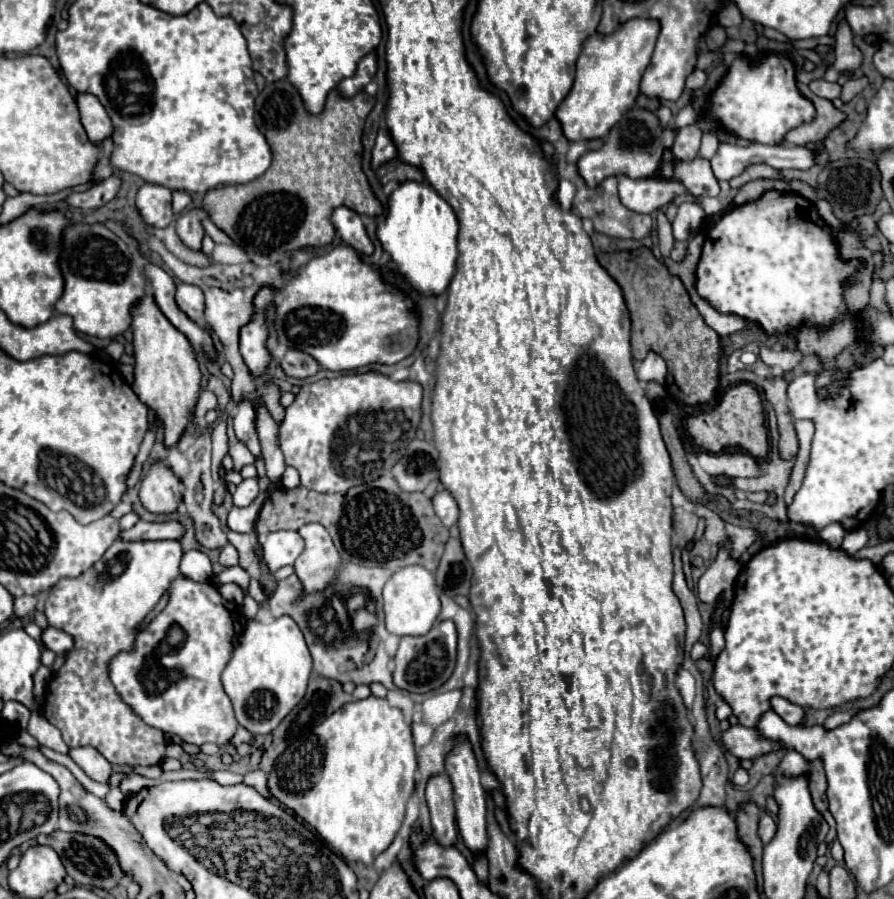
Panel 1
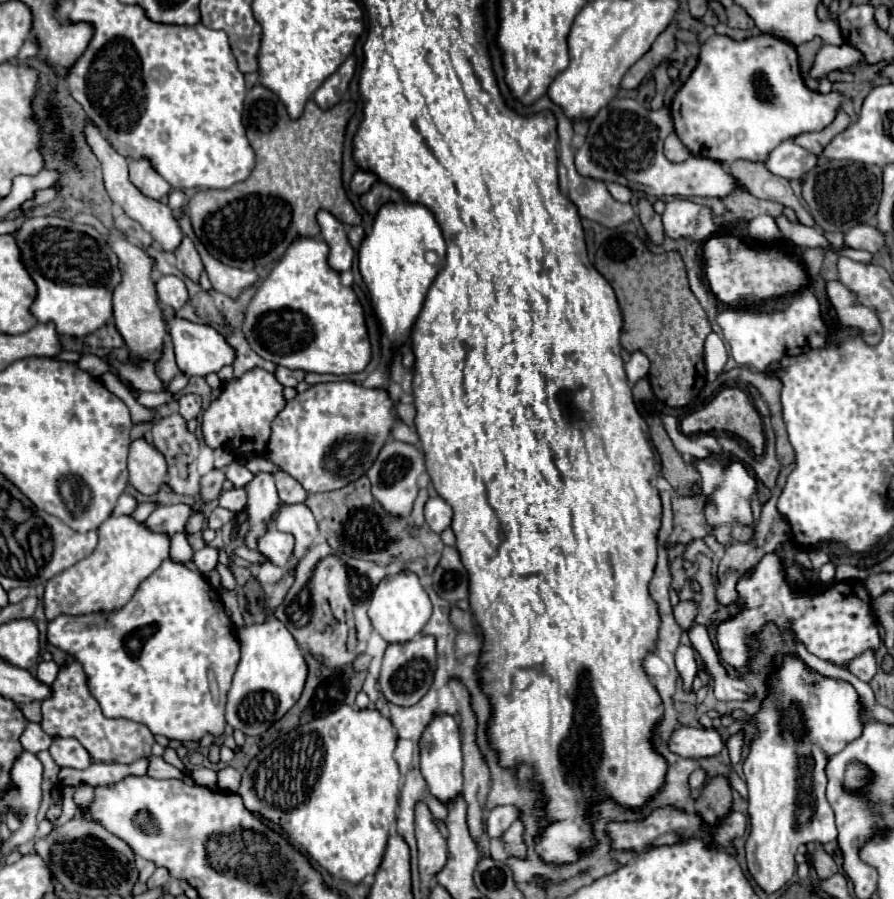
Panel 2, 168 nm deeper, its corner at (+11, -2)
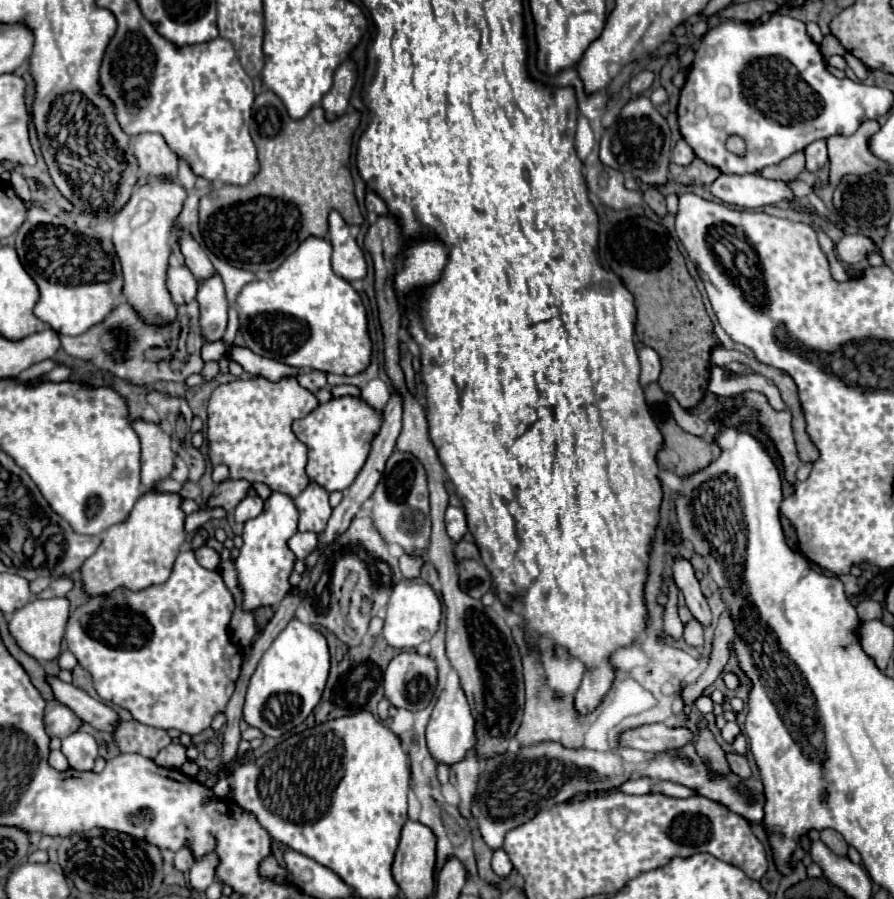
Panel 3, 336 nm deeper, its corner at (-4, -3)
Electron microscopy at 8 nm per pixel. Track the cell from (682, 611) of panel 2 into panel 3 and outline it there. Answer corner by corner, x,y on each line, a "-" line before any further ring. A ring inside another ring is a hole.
690,620
684,628
684,640
688,646
702,646
704,638
702,638
702,626
698,620

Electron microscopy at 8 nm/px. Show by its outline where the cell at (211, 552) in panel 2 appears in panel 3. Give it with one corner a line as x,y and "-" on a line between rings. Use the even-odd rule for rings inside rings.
202,546
202,548
194,550
194,554
196,554
196,560
198,560
200,566
204,566
204,568
208,568
208,570
216,570
216,568
218,568
220,554
218,554
216,550
212,550
212,548
208,548
208,546

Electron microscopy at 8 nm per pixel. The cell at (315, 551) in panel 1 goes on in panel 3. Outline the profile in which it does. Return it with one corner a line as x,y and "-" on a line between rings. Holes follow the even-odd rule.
310,482
306,486
306,490
294,498
294,504
296,504
298,514
300,514
298,530
322,532
326,528
326,522
332,514
332,508
328,504
328,492
322,486
318,486
316,482

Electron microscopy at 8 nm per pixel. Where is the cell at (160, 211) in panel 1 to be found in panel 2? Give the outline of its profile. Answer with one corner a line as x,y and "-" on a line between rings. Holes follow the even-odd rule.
147,159
129,161
129,179
133,179
133,185
143,193
149,195
149,199
163,199
169,195
171,187
169,183
153,171

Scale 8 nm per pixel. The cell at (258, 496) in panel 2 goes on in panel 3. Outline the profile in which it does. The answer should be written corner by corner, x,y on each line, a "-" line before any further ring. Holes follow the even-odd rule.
274,492
266,502
260,516
248,520
242,530
242,548
240,556
234,560
238,572
238,588
242,592
242,608
246,612
254,612
260,606
276,608
284,596
292,592
288,582
296,556
288,548
288,540
294,536
298,526
298,512
290,496
282,492

